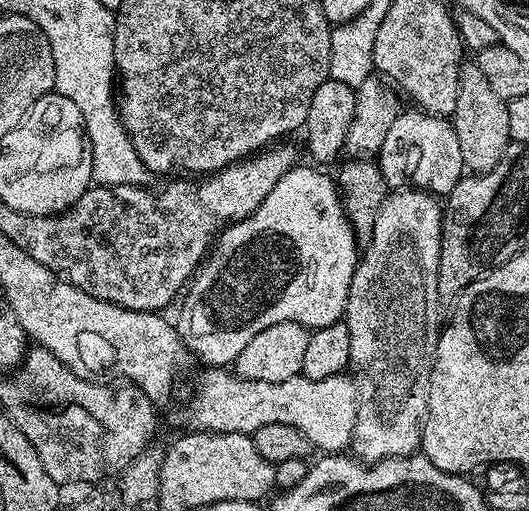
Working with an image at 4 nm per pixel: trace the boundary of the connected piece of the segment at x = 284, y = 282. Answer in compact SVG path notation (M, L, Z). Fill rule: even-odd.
M294 166L291 170L287 170L287 174L283 174L283 178L279 178L279 182L275 182L275 186L271 186L271 194L267 194L267 198L263 198L261 205L250 216L230 223L216 237L207 259L201 264L199 271L194 275L183 299L180 301L180 304L182 303L181 313L178 314L177 320L175 319L175 327L181 335L181 341L185 344L186 349L192 355L194 352L205 363L205 366L232 365L236 361L237 355L243 350L243 346L247 346L247 342L251 342L251 338L255 338L255 334L259 334L259 330L267 330L267 326L275 326L277 322L299 322L304 328L312 330L323 326L331 326L336 320L342 319L345 315L347 298L351 290L351 278L355 274L359 259L357 236L353 233L351 222L341 205L341 193L337 190L336 179L332 175L328 176L327 173L320 172L317 169L320 167L301 167Z

